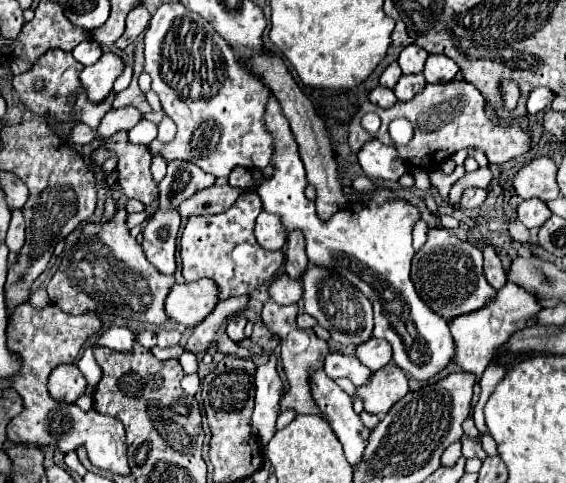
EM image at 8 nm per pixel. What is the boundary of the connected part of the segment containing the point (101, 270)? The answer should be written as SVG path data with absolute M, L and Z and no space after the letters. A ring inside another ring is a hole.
M117 209L115 215L107 221L101 223L85 223L83 231L75 243L61 261L59 271L51 277L47 285L47 293L51 301L65 313L69 315L83 315L87 311L93 311L97 315L113 315L113 317L123 317L123 319L137 319L137 321L147 321L147 323L165 323L167 315L163 311L163 299L167 297L167 291L173 285L173 277L159 275L155 267L147 261L143 255L141 245L137 243L135 237L131 237L127 223L127 211Z

